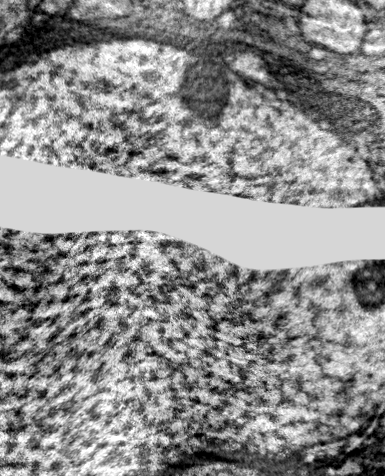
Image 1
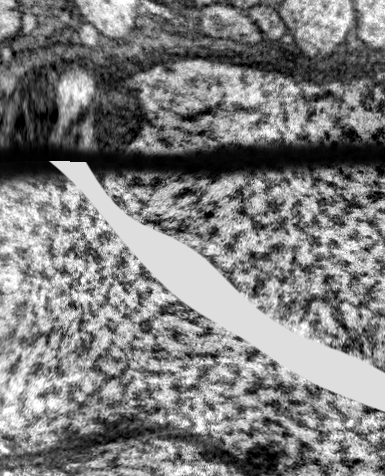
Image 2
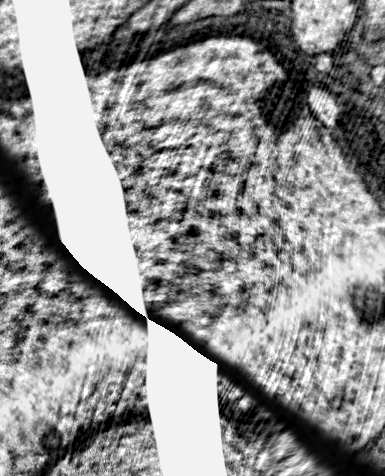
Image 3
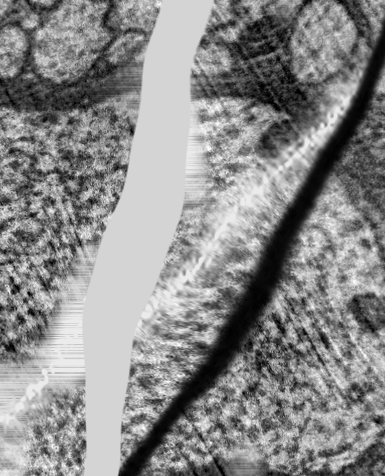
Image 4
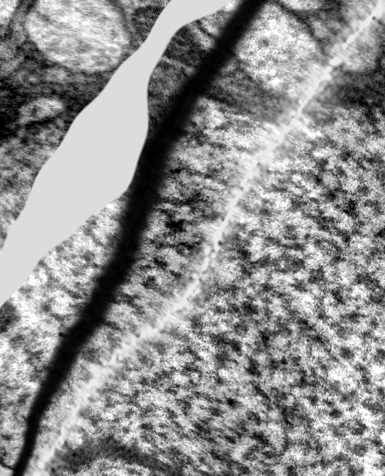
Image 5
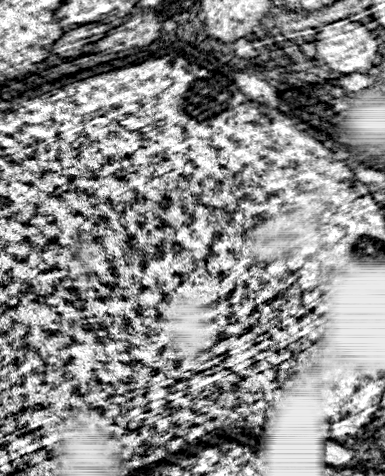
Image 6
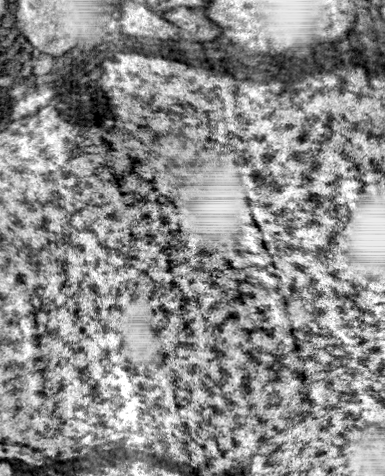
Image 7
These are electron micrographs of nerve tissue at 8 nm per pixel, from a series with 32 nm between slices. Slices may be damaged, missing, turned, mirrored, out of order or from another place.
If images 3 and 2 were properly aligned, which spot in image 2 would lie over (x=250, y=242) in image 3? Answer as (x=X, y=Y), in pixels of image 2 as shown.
(x=128, y=206)

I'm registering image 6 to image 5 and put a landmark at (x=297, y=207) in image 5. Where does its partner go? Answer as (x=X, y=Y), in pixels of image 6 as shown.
(x=32, y=188)

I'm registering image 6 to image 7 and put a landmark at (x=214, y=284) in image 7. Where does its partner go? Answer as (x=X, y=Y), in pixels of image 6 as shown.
(x=101, y=300)

